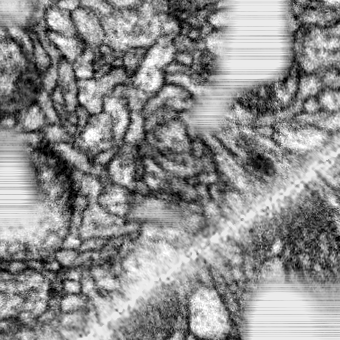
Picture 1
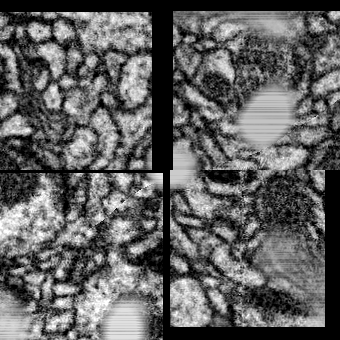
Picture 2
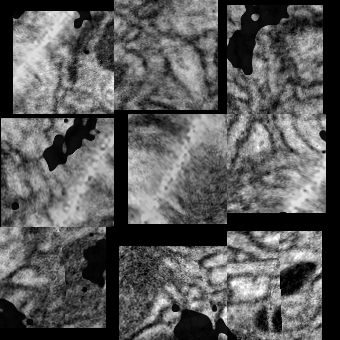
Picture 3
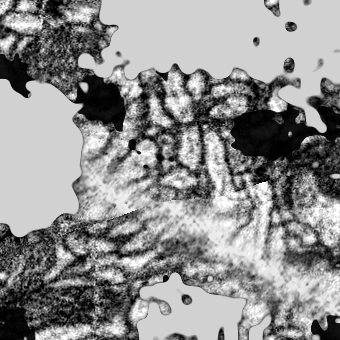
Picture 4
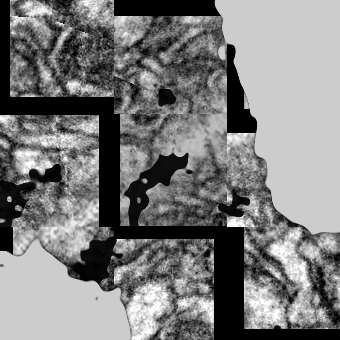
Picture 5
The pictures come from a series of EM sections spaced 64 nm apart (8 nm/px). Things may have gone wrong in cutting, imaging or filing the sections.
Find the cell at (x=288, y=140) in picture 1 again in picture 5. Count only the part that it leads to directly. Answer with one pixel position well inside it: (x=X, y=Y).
(x=28, y=162)

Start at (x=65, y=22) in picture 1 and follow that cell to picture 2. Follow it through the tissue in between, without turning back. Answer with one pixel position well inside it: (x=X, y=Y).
(x=38, y=31)

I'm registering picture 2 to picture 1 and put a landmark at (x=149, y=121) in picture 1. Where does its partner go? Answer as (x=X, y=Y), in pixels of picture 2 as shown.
(x=138, y=135)

